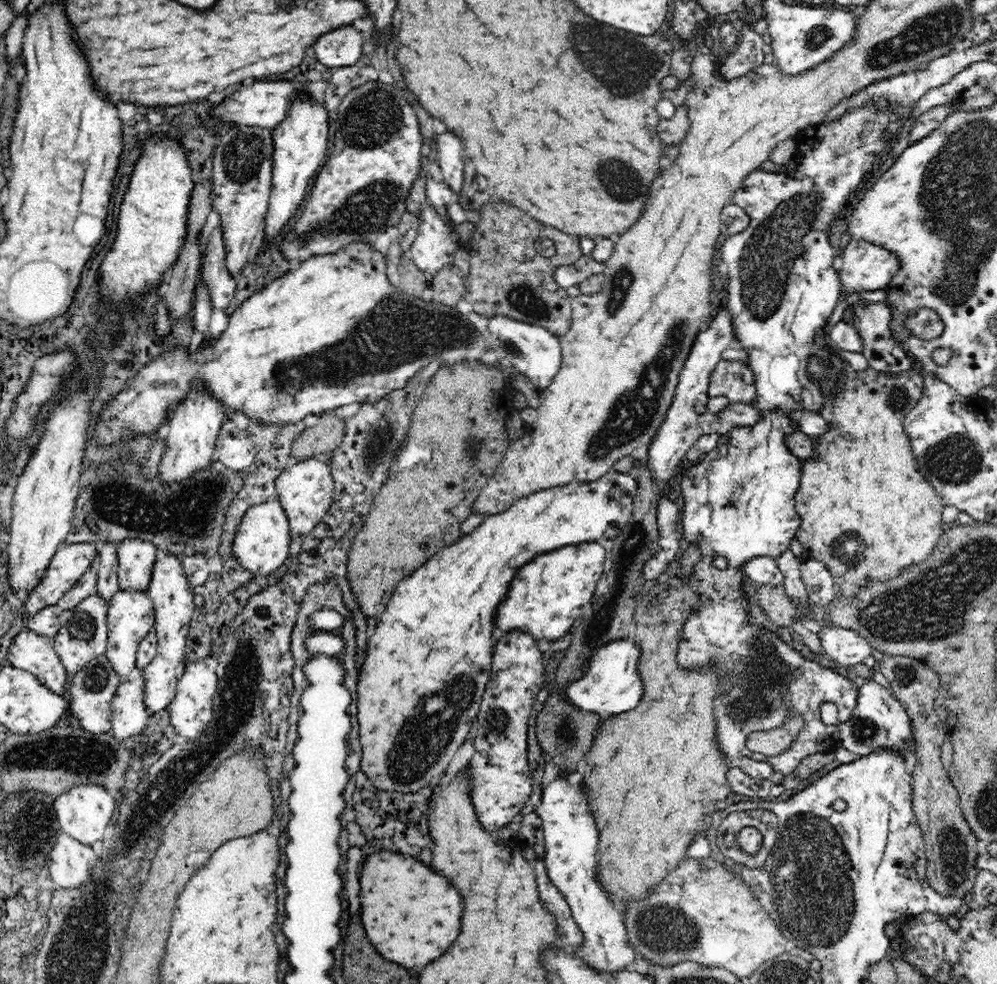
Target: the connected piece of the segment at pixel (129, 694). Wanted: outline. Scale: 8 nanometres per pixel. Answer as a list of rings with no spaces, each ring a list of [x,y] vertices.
[[[143,677],[132,681],[122,679],[111,700],[112,734],[119,741],[140,734],[151,715],[144,705]]]

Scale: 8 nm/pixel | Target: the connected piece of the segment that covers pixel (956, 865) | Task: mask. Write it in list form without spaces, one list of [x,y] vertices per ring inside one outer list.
[[[883,654],[878,657],[877,669],[890,683],[889,689],[906,708],[916,741],[917,756],[912,758],[913,812],[923,833],[926,850],[926,880],[944,896],[968,898],[980,874],[975,867],[978,838],[966,822],[958,791],[950,783],[949,774],[941,760],[941,746],[947,740],[945,724],[934,708],[939,673],[924,662],[909,656]]]

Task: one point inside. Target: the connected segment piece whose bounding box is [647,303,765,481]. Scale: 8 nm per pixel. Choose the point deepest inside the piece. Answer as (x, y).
(683, 426)

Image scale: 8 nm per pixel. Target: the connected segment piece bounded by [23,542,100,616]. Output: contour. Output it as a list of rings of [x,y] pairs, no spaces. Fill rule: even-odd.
[[[92,542],[60,544],[45,572],[42,584],[23,601],[25,616],[34,616],[43,608],[56,605],[65,592],[90,570],[98,556],[99,546]]]

